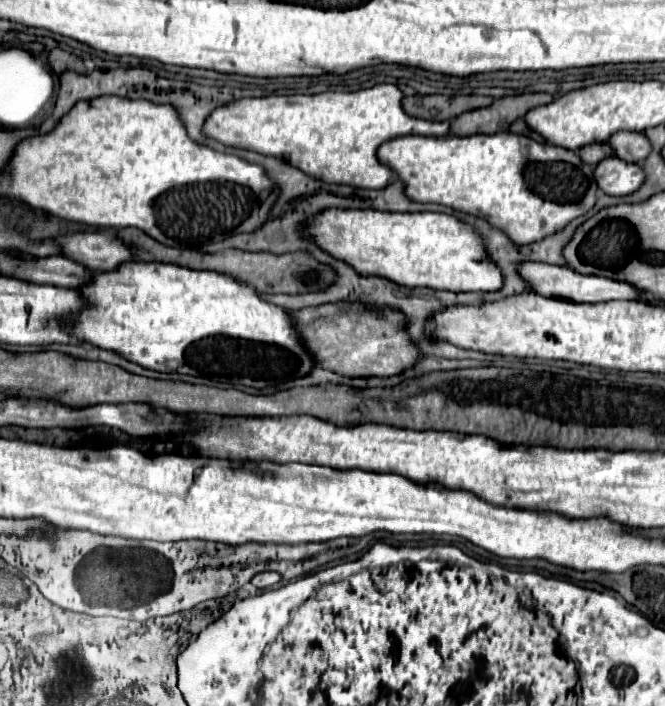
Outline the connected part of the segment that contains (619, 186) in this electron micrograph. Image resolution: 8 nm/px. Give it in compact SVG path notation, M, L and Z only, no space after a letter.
M609 156L601 160L593 172L597 186L609 194L609 196L625 196L635 192L645 176L639 168L639 164L629 164L623 160L617 160L615 156Z

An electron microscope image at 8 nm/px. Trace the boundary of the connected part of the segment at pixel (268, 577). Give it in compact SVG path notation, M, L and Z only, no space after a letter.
M259 572L259 574L255 574L255 576L251 578L251 584L253 584L255 588L259 588L259 590L265 590L265 588L277 584L279 580L281 580L281 576L279 576L277 572Z

